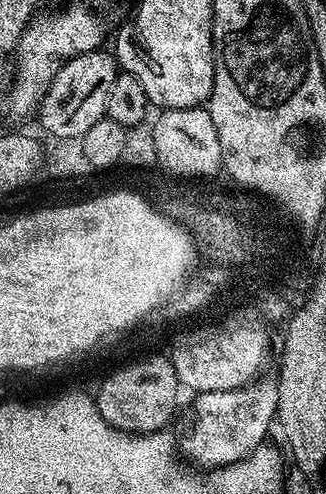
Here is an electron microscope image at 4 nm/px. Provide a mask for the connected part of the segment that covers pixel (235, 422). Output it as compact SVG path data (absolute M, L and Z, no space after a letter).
M263 375L256 386L200 392L193 399L194 413L190 416L190 425L183 430L182 437L177 437L176 444L181 455L198 470L223 468L250 456L257 448L263 447L265 440L262 439L276 424L277 382L273 375Z

